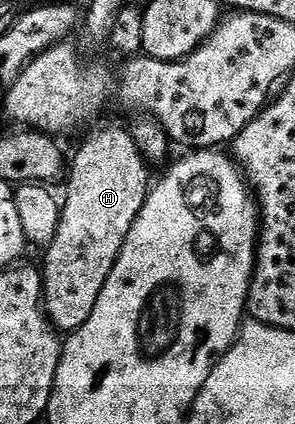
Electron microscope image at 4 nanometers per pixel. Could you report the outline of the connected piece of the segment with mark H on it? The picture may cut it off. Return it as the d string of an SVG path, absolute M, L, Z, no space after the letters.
M103 127L100 131L95 131L83 144L79 147L79 152L72 158L69 163L69 174L66 176L67 183L67 199L62 200L63 212L61 213L61 221L57 233L53 237L50 247L46 248L47 255L41 262L41 274L43 276L43 308L47 311L47 318L55 324L56 328L63 333L74 333L78 331L81 325L85 325L85 321L89 321L89 317L93 313L93 305L97 305L97 297L101 297L101 289L105 289L105 281L109 281L109 273L113 273L113 265L117 261L117 257L121 253L121 249L125 245L125 237L129 237L129 229L133 229L133 221L137 221L137 217L141 213L141 209L147 200L147 192L149 190L149 182L147 183L147 170L149 164L143 155L137 149L137 145L133 141L130 130L124 127Z

